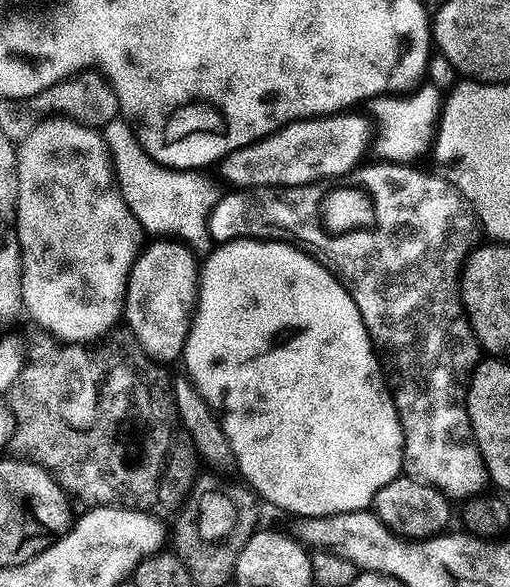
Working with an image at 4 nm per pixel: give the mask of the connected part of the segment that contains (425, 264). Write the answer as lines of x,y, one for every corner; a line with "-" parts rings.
381,160
380,165
363,164
348,174
347,177
330,181
316,181
312,185
291,185
281,189
238,189
228,191
228,194
217,200
216,206
208,216
208,235
213,242
237,241
239,237
253,237
255,241
287,241
289,245
309,253
314,260
326,267
346,287
350,299
358,307
362,315
362,323
366,323
366,331
370,335
372,345
382,362
382,368
386,374
389,389
392,390
392,398
398,411
398,419
402,423
402,435
404,436
404,468
403,476
414,479
418,483
426,483
438,491
442,491
449,499
467,499
485,492
484,485
489,484
488,468
476,446
474,431
468,414
468,383
472,379
472,373
482,360
480,341
472,325
468,322
468,315
464,312
464,305
460,302
460,271
465,261
477,248
482,237
479,221
476,220
476,212
472,205
460,192
440,176
439,172
423,173
416,169
412,163
397,163

